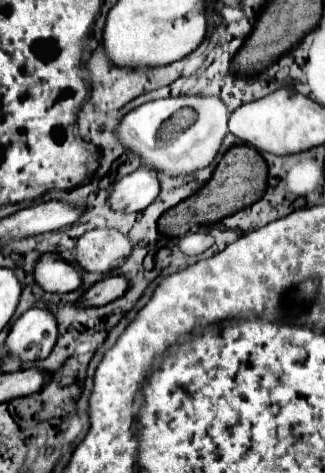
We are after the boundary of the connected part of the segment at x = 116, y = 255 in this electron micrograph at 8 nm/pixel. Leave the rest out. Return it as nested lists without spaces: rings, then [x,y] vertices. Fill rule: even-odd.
[[[96,228],[86,232],[76,244],[76,260],[88,272],[108,272],[130,256],[132,242],[120,230]]]

